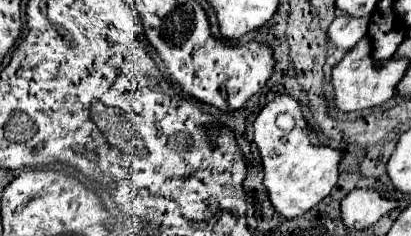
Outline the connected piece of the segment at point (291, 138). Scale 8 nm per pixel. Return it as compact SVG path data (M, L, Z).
M278 95L270 101L254 121L254 141L262 155L264 185L270 193L270 201L286 219L294 219L310 211L336 185L342 149L332 149L316 141L298 99Z

